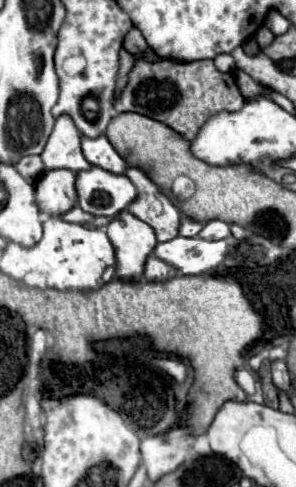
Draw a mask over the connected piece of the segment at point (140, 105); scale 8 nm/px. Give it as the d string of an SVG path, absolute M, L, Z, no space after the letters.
M133 27L125 37L125 51L135 57L135 65L129 71L127 85L123 87L119 99L115 101L117 113L141 113L155 121L161 121L175 129L179 135L187 139L195 139L205 121L221 111L239 111L245 103L233 73L221 73L211 59L191 61L191 63L175 63L169 59L149 61L145 57L147 43L141 37L141 31Z

